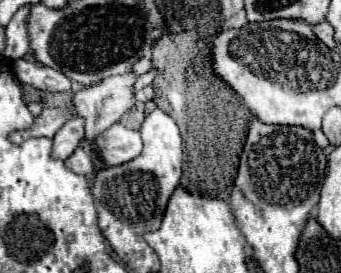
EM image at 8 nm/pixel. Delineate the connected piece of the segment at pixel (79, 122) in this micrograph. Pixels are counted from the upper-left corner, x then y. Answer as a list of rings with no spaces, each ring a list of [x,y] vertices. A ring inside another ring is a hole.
[[[74,115],[56,135],[54,135],[54,149],[52,155],[56,159],[68,159],[84,139],[84,119]]]

